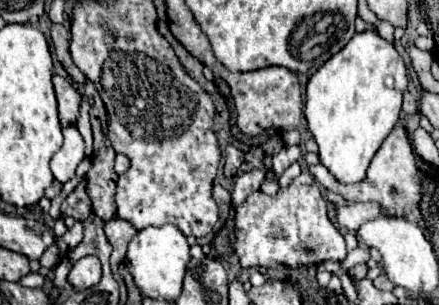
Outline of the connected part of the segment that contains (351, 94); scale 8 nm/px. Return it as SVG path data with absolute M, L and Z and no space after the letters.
M376 30L356 34L308 80L304 114L318 144L320 164L342 184L366 180L370 160L400 120L402 94L408 88L404 58Z

